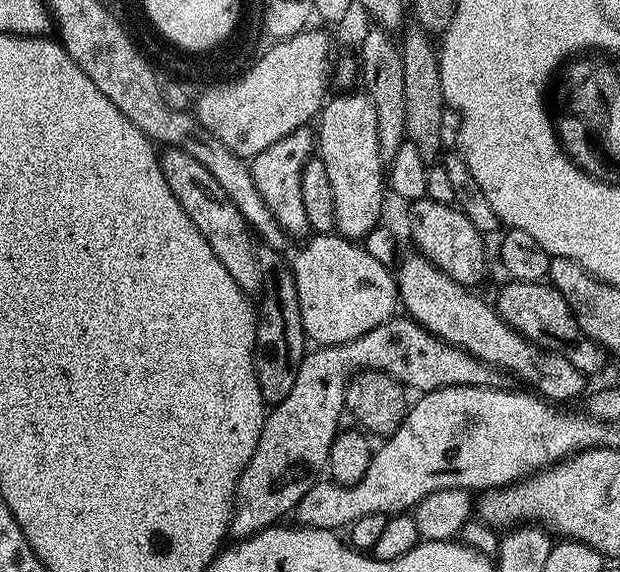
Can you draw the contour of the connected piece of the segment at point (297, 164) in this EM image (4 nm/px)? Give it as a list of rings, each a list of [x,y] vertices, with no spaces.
[[[305,126],[286,134],[274,146],[266,146],[262,154],[251,157],[250,167],[254,186],[258,186],[258,194],[262,194],[262,202],[272,211],[277,224],[284,229],[289,237],[303,237],[309,231],[306,222],[306,210],[302,207],[302,170],[308,165],[314,152],[314,132]]]

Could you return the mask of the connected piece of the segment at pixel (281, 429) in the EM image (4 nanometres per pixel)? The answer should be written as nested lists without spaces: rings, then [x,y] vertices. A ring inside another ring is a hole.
[[[400,314],[395,318],[374,326],[366,334],[348,340],[344,344],[330,344],[309,351],[300,364],[298,374],[294,378],[294,386],[290,394],[282,398],[282,402],[271,405],[264,417],[262,434],[258,438],[258,446],[246,466],[242,470],[242,478],[236,487],[236,503],[232,510],[230,532],[233,537],[247,538],[257,536],[264,528],[271,528],[284,515],[295,509],[298,501],[310,490],[310,486],[318,479],[316,471],[323,469],[328,463],[330,446],[337,432],[341,431],[340,412],[344,408],[344,391],[348,381],[358,372],[371,370],[390,374],[405,389],[416,391],[416,394],[433,392],[435,388],[453,388],[454,386],[496,386],[501,383],[502,376],[490,364],[483,364],[477,356],[470,355],[456,344],[447,344],[439,340],[432,332],[428,332],[407,315]]]

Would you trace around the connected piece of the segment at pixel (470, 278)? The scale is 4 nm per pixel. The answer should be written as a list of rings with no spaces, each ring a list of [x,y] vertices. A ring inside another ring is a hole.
[[[416,198],[408,208],[408,232],[416,243],[415,251],[425,256],[438,270],[442,270],[454,282],[476,286],[484,272],[485,237],[469,222],[464,213],[452,204]]]

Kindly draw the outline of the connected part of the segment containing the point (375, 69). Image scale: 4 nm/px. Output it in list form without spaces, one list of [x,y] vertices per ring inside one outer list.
[[[379,26],[364,36],[360,44],[360,72],[364,75],[363,91],[370,98],[374,110],[378,114],[378,150],[385,162],[390,162],[394,154],[406,143],[406,82],[402,74],[402,58],[400,49],[387,31]]]

